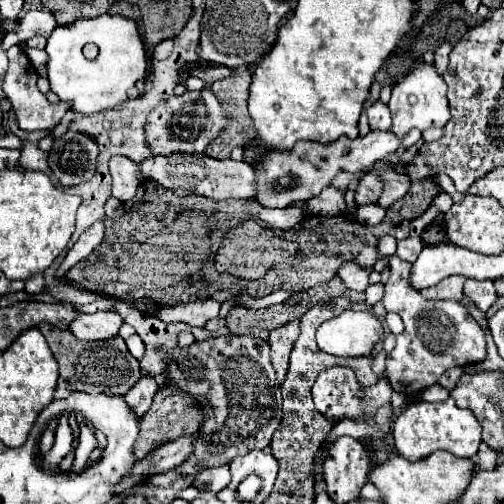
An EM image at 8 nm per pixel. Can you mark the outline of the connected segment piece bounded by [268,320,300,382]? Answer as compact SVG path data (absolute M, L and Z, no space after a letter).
M292 320L282 328L276 328L270 332L268 344L272 348L272 364L280 382L284 382L284 376L288 370L288 358L298 334L300 334L300 320Z

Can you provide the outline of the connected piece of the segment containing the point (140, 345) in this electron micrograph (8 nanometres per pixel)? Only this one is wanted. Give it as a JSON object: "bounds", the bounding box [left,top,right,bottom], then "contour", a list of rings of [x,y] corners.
{"bounds":[126,336,144,360],"contour":[[[130,336],[130,338],[126,338],[126,346],[128,346],[128,350],[130,350],[130,354],[136,358],[136,360],[140,360],[142,356],[144,356],[144,342],[140,340],[140,336]]]}

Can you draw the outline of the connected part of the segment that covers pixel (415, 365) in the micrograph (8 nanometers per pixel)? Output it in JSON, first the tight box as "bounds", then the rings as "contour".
{"bounds":[382,256,486,394],"contour":[[[392,256],[388,260],[390,278],[386,282],[382,304],[388,312],[400,314],[404,332],[396,336],[396,346],[386,358],[386,376],[392,390],[400,394],[420,394],[434,386],[440,376],[454,366],[468,366],[486,358],[486,334],[458,300],[426,300],[410,284],[412,264]]]}

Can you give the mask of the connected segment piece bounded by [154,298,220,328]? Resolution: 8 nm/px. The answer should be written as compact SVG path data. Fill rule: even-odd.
M206 298L188 304L178 304L170 308L158 308L154 314L164 318L164 322L186 322L190 326L206 326L208 320L216 318L220 312L220 302Z

